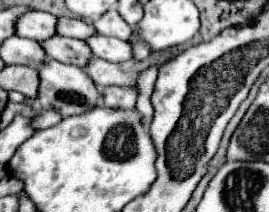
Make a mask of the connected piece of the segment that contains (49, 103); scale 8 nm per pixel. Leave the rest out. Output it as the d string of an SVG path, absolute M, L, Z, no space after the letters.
M46 59L40 67L38 101L42 109L54 109L62 117L92 109L100 93L82 67Z

